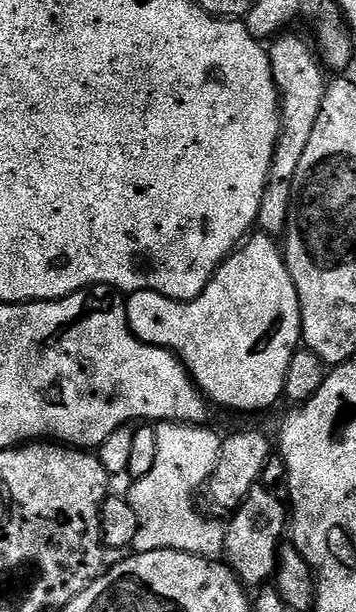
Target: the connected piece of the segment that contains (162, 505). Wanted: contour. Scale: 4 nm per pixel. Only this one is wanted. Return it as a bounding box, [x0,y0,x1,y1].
[128,423,226,560]

